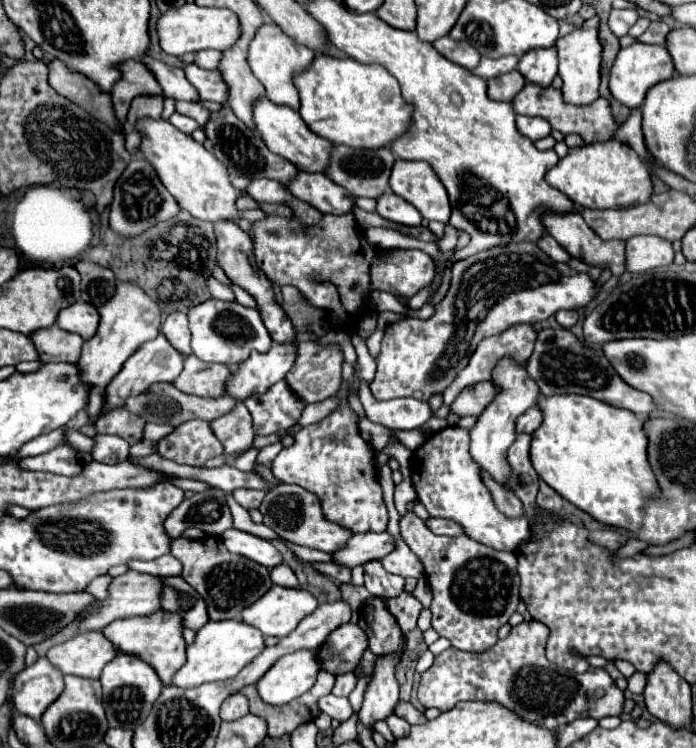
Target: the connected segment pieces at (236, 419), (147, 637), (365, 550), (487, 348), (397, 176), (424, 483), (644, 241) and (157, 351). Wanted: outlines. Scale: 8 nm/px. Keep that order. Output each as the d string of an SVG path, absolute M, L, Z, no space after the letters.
M236 403L236 407L230 413L210 421L210 429L224 445L226 455L240 453L248 449L254 441L252 417L244 403Z
M158 609L148 617L128 617L112 621L102 633L114 643L118 653L130 653L150 663L164 685L170 683L172 675L186 663L186 641L182 637L184 625L176 613Z
M386 531L384 533L360 533L360 535L352 535L340 551L334 551L332 559L336 565L352 569L356 565L382 559L384 555L388 555L388 551L392 551L392 547L394 547L392 537Z
M526 323L510 327L508 331L504 331L500 335L482 339L476 353L472 355L468 367L464 371L460 371L460 377L456 377L456 383L452 383L452 387L448 387L448 391L444 391L444 395L442 395L444 405L450 405L464 387L468 387L472 383L480 383L480 381L490 381L494 365L504 355L510 355L512 359L526 363L528 357L532 355L534 343L536 343L536 331L532 329L532 325L526 325Z
M398 159L392 169L390 187L396 195L412 203L424 219L448 223L450 201L444 185L424 161L402 161Z
M446 427L438 433L434 433L432 437L428 437L426 443L422 447L418 447L410 459L412 483L418 493L418 499L424 503L424 507L428 509L428 513L432 517L444 517L444 519L456 521L464 529L464 535L468 535L470 539L474 539L486 547L492 547L492 549L514 551L530 535L528 517L526 515L506 517L504 513L500 513L496 509L496 505L492 503L492 497L488 495L488 489L484 487L484 483L480 483L480 467L472 459L468 449L470 449L470 431L460 429L460 427Z
M640 235L626 241L626 271L644 273L656 267L666 267L674 259L672 243L652 237Z
M160 333L156 339L152 341L146 341L138 347L138 351L124 363L122 371L114 377L114 381L108 385L106 389L106 407L104 411L110 411L112 407L122 407L124 401L132 395L140 395L142 391L146 391L146 387L150 387L152 383L158 383L158 381L174 381L182 369L184 369L184 361L186 357L174 349L170 345L170 341Z

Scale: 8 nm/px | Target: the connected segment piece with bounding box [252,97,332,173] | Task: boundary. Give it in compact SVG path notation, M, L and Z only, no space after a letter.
M260 97L256 99L256 103L252 103L252 121L254 121L254 131L256 135L260 135L260 139L264 141L264 145L288 159L290 163L294 163L298 169L302 171L310 171L310 173L324 173L328 167L328 155L332 151L332 143L316 133L312 133L306 123L302 121L302 117L298 115L296 109L292 107L280 107L276 103L272 103L268 97Z

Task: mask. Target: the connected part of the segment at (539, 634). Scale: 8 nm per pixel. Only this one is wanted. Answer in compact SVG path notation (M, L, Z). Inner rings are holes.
M522 621L520 625L512 627L506 639L500 639L486 653L464 653L460 649L450 647L434 659L430 669L422 673L422 679L418 685L418 701L422 703L422 707L436 707L440 711L448 711L460 701L494 701L514 711L520 719L550 731L556 731L558 727L568 725L580 717L602 719L610 715L620 715L624 705L624 693L616 687L612 677L606 673L606 669L590 667L586 673L580 675L580 673L562 669L558 665L548 665L548 659L544 655L546 639L548 639L548 627L544 627L540 621Z

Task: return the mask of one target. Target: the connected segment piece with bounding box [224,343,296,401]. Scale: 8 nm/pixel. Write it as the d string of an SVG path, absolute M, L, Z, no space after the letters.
M272 345L268 353L252 353L224 383L226 395L244 401L252 395L266 393L274 383L282 381L296 359L294 345Z

